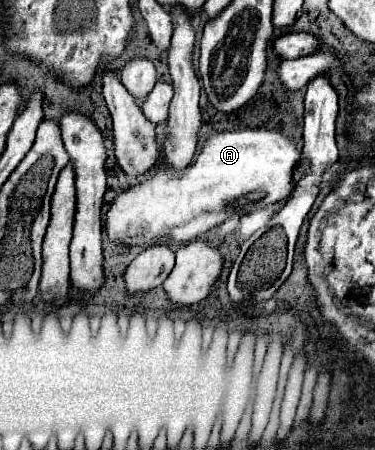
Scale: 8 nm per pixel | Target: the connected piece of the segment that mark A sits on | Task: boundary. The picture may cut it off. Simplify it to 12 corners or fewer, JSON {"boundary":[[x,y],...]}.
{"boundary":[[216,133],[120,193],[107,235],[186,244],[286,199],[302,149]]}

